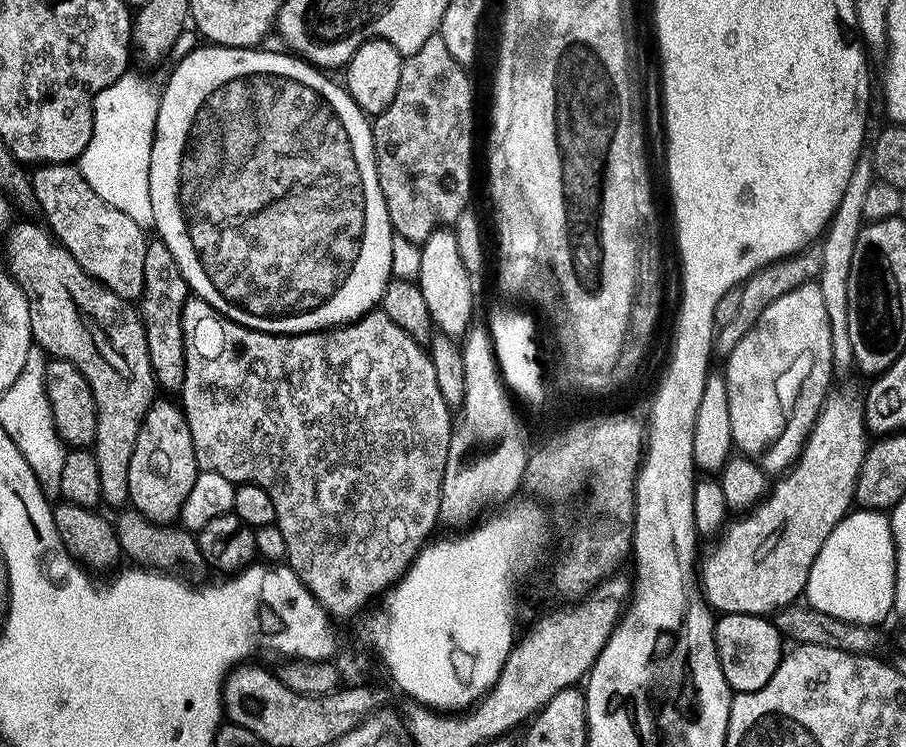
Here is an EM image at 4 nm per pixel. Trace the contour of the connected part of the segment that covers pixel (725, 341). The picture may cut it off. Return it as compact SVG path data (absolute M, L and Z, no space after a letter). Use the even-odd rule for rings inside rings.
M805 250L795 256L787 256L785 260L776 260L772 264L766 265L765 268L759 268L749 280L745 280L740 285L742 299L738 301L738 310L734 314L733 320L728 325L715 329L715 355L720 358L728 357L734 350L734 346L738 346L738 342L742 342L742 338L746 338L746 334L750 334L750 330L758 322L758 318L762 318L766 306L770 306L770 302L782 298L782 294L790 294L790 290L798 290L798 286L813 283L819 274L820 258L812 250Z

